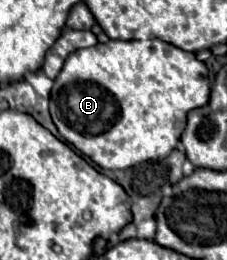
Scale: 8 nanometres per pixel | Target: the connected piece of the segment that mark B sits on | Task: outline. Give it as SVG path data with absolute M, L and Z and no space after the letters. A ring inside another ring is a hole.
M161 39L109 41L109 43L97 43L97 45L87 47L87 49L77 49L65 59L65 65L63 65L61 73L55 77L55 83L51 89L51 117L53 117L53 123L55 123L57 131L61 133L61 137L67 143L71 143L75 149L79 149L83 155L91 157L91 161L95 161L99 167L103 167L103 169L129 169L129 167L135 167L143 161L165 159L177 147L177 141L187 125L187 113L191 109L203 107L207 101L209 101L209 71L205 67L205 63L195 57L195 53L187 53L171 43L161 41Z

